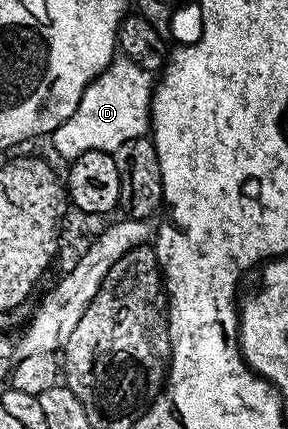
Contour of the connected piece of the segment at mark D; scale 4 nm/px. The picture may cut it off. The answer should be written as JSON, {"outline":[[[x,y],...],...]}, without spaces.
{"outline":[[[122,57],[112,59],[103,72],[81,93],[73,117],[65,121],[53,132],[55,151],[66,161],[81,157],[90,151],[110,151],[114,153],[125,141],[142,139],[151,125],[152,72],[141,69],[133,61]]]}

